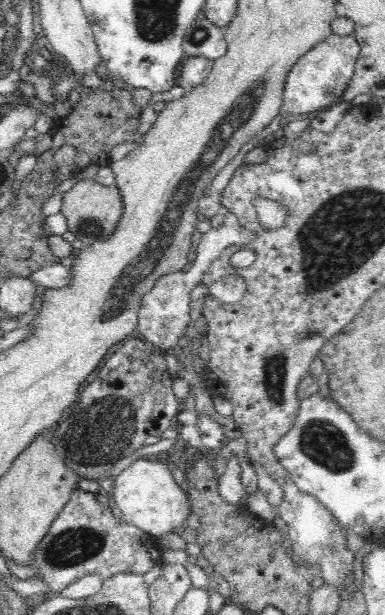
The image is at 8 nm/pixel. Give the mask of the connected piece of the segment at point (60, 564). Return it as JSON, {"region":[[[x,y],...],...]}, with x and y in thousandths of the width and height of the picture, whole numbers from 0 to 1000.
{"region":[[[205,793],[187,800],[174,823],[106,880],[88,898],[83,922],[125,951],[125,967],[151,966],[226,933],[252,933],[275,943],[299,933],[379,933],[408,928],[421,919],[423,891],[410,880],[364,859],[299,842],[286,820],[265,821],[249,813],[249,803]]]}

